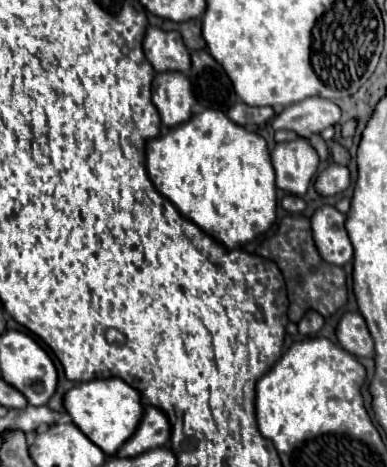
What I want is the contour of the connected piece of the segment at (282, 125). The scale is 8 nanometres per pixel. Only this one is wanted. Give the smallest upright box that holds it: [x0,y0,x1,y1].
[271,96,341,138]

